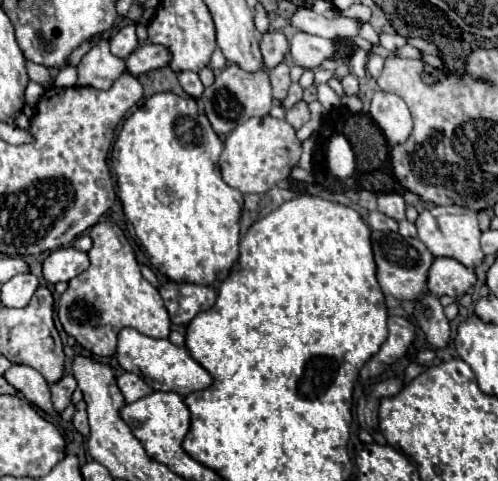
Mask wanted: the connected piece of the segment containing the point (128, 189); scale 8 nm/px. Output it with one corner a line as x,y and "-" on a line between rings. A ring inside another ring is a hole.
160,92
150,96
136,112
132,112
124,121
124,126
117,135
111,152
111,166
117,180
117,197
122,202
126,220
134,226
134,232
140,240
140,244
144,246
144,250
148,252
148,260
150,264
160,270
162,274
166,274
170,280
174,282
194,282
194,284
214,284
216,280
224,280
230,272
230,268
236,264
238,260
238,238
240,238
240,212
242,206
236,200
238,194
234,188
230,188
222,176
220,176
220,168
218,168
218,158
222,152
222,140
218,138
218,134
212,130
206,114
200,110
198,102
194,98
180,98
172,92

